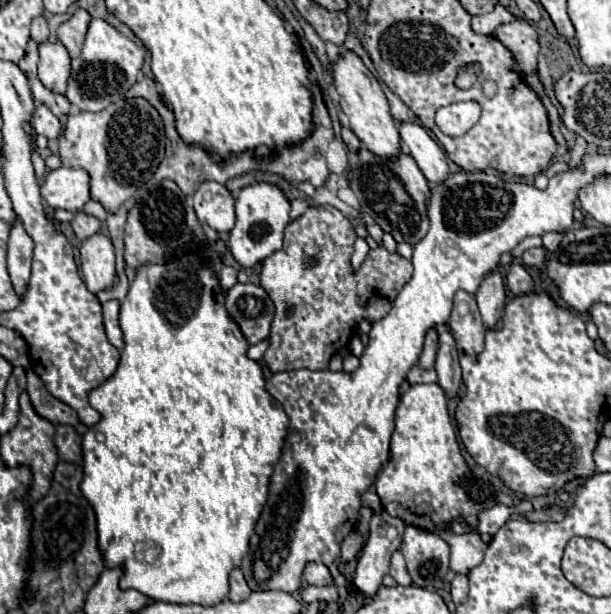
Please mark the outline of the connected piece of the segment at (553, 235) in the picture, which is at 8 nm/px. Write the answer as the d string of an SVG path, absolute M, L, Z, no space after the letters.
M547 232L547 234L543 236L543 246L545 246L549 252L555 252L557 246L561 244L561 240L563 240L563 234L559 234L559 232Z

